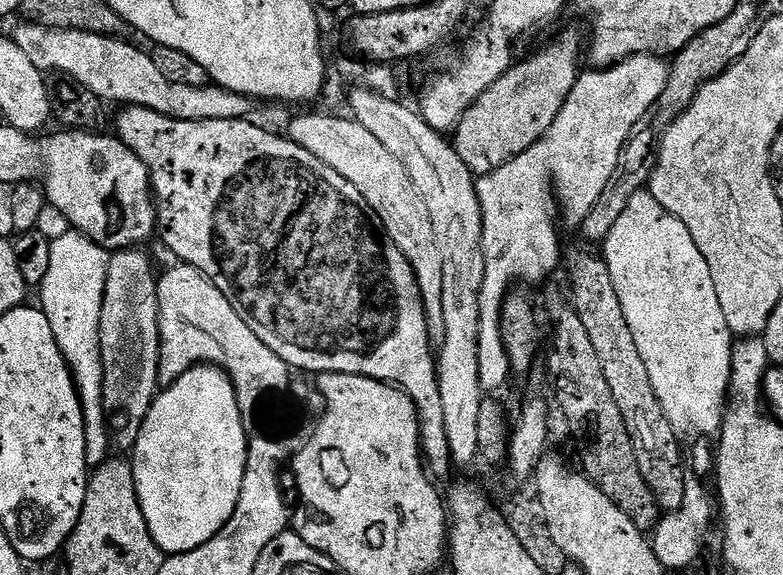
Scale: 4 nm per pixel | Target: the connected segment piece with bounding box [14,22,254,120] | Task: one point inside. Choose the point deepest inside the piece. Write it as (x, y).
(112, 69)

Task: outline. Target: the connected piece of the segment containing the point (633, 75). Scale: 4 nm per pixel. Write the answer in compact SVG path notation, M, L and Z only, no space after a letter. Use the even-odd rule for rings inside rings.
M627 56L625 60L619 60L617 64L610 64L606 68L596 68L588 72L581 71L576 78L574 90L570 90L570 98L566 98L566 102L562 106L562 110L558 110L558 118L554 118L554 126L550 126L550 130L546 130L546 134L538 142L534 142L534 146L530 146L530 150L526 150L522 154L518 154L510 162L506 162L498 170L488 172L485 176L476 180L476 194L480 203L480 214L484 223L484 281L480 290L480 333L478 334L478 366L480 367L480 387L485 393L495 393L495 388L500 388L507 382L510 377L510 369L508 366L508 355L504 349L502 342L502 334L500 333L500 312L504 308L504 298L509 295L512 280L525 280L528 284L536 284L539 280L544 280L556 267L562 264L562 248L560 252L560 232L556 229L556 216L552 213L552 184L556 187L556 200L560 203L560 208L564 211L564 220L568 224L580 226L586 216L590 214L591 208L602 195L602 190L606 187L614 168L618 163L619 155L622 153L623 144L627 141L636 125L645 119L643 117L647 112L651 113L656 105L660 103L660 95L662 90L666 88L668 81L669 65L665 63L659 56Z

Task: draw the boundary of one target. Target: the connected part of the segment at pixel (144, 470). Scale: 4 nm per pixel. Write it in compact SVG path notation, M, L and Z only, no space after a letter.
M202 364L186 370L174 383L167 385L163 390L157 391L156 401L150 406L150 414L146 414L146 422L142 422L142 430L136 439L136 445L130 450L130 463L134 474L134 486L138 494L138 502L142 506L142 514L146 518L146 526L159 546L161 552L168 556L176 556L180 552L189 552L214 538L226 522L234 514L234 506L238 506L238 494L242 494L242 478L246 474L246 458L248 457L249 433L244 433L245 417L240 414L240 407L236 401L236 391L232 380L221 368L210 364Z

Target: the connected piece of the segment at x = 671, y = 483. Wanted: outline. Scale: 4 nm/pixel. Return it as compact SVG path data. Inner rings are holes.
M572 248L569 252L567 249L566 268L567 264L568 276L572 279L572 309L578 314L590 343L598 353L598 362L602 362L602 375L610 385L610 394L614 394L614 403L618 405L622 422L630 434L634 458L638 458L638 470L642 470L642 478L646 478L646 486L650 486L661 513L678 512L689 479L683 468L686 458L684 462L680 444L676 441L678 433L666 418L654 394L654 386L650 386L646 362L642 362L642 354L638 354L638 346L634 346L634 334L630 334L630 326L626 326L622 302L618 302L614 282L610 282L610 270L597 253L595 256L584 248Z

